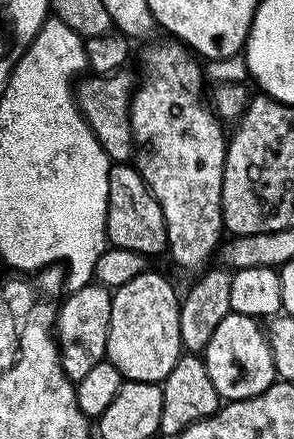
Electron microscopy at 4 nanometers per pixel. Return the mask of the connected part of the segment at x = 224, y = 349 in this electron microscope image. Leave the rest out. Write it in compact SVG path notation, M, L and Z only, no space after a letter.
M227 315L225 321L217 325L201 358L207 364L209 378L213 385L217 385L217 393L223 401L252 399L254 395L260 395L269 389L277 379L266 330L261 326L260 320L248 315Z

